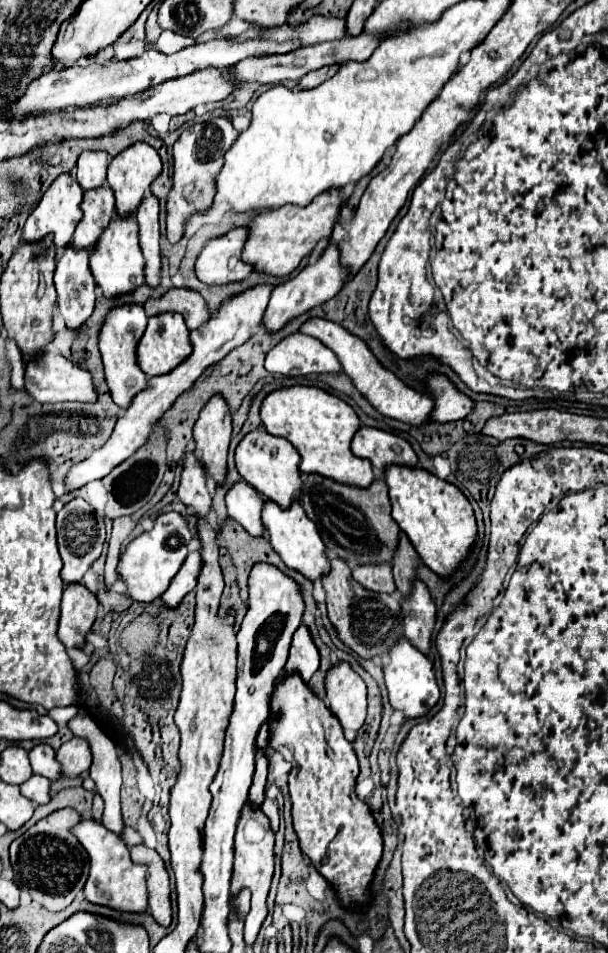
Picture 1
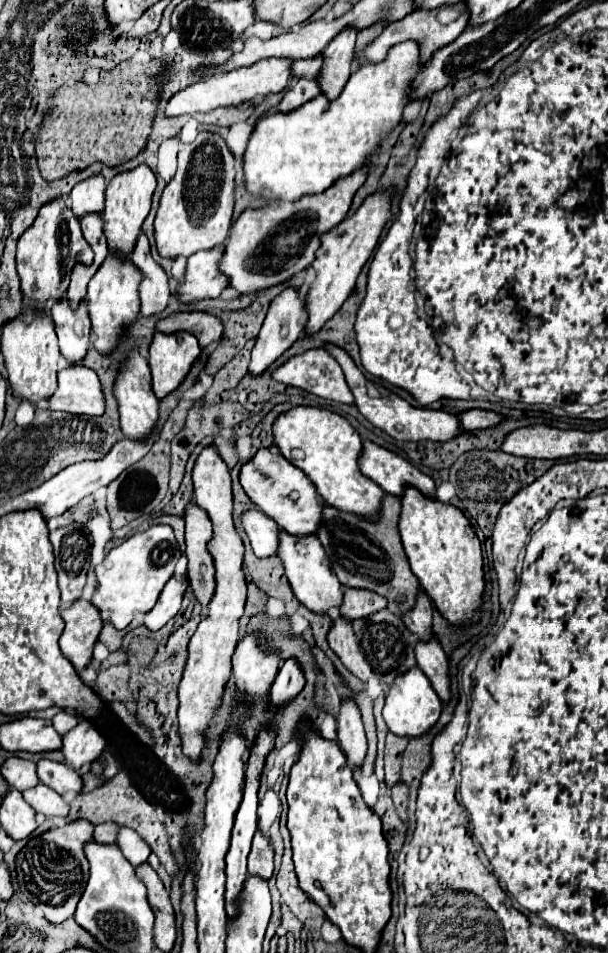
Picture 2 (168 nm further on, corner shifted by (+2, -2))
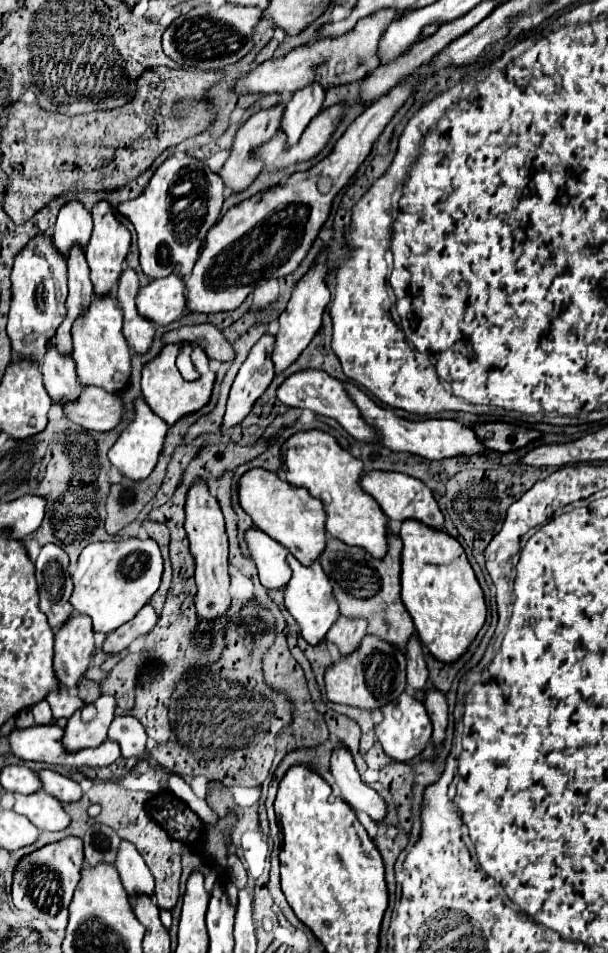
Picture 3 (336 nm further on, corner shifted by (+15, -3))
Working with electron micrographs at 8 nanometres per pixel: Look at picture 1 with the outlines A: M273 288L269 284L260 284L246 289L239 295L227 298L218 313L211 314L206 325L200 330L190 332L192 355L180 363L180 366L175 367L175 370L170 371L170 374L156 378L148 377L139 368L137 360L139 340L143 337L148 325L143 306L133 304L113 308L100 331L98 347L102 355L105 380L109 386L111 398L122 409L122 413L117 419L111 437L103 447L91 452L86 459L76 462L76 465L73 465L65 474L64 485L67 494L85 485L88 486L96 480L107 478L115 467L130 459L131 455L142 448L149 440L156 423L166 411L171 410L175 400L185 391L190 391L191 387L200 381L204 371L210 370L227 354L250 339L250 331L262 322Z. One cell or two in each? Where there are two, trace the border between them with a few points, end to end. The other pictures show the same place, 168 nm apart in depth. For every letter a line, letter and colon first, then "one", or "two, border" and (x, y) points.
A: two, border (149, 377), (145, 388), (131, 401), (127, 408), (122, 410)

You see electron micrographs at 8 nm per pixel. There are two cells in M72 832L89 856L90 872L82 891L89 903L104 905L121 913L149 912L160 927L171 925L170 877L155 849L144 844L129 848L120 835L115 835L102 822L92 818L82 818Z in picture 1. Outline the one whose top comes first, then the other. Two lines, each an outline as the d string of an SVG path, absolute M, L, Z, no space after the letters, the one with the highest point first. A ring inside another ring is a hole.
M82 818L72 832L89 856L90 872L82 891L84 898L89 903L104 905L121 913L148 912L146 867L133 863L130 848L121 840L121 836L115 835L102 822L92 818Z
M144 844L130 848L133 863L146 867L146 889L148 892L148 912L160 927L169 927L172 917L169 874L160 855Z

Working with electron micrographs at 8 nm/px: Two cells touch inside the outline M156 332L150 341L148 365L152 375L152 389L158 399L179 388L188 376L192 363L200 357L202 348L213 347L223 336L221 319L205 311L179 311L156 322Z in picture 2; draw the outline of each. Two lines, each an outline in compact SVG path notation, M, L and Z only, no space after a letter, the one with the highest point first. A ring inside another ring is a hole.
M179 311L156 322L155 330L161 333L189 332L199 345L213 347L223 336L221 319L205 311Z
M156 331L153 334L148 365L152 375L152 389L158 399L165 398L168 393L179 388L201 351L197 339L189 332Z

